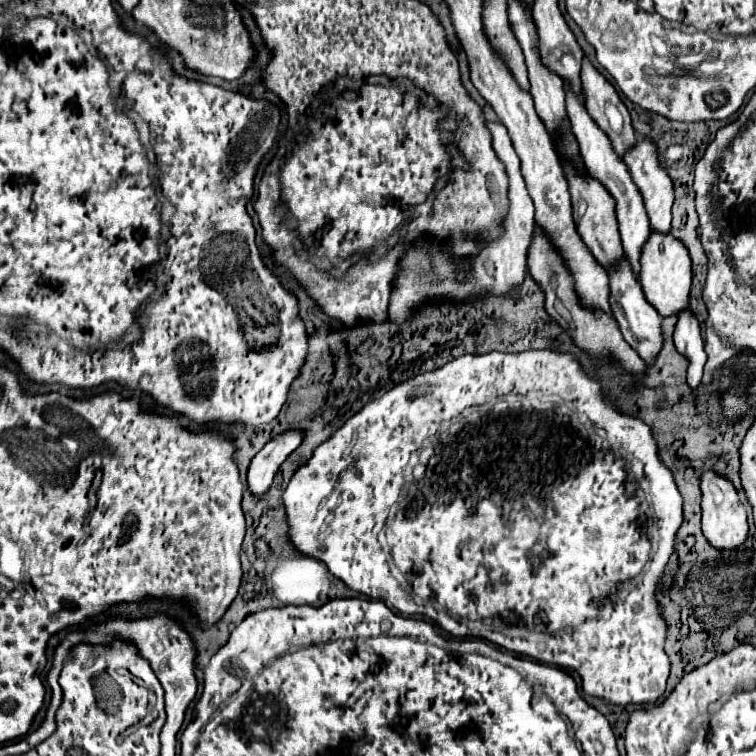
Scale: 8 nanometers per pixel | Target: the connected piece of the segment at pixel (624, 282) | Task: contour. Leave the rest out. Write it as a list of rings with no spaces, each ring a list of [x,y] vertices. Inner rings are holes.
[[[621,257],[621,263],[617,263],[617,271],[609,271],[609,303],[613,303],[613,317],[619,323],[619,331],[623,333],[623,339],[649,365],[657,357],[663,345],[661,317],[657,315],[657,311],[653,311],[653,305],[645,299],[645,293],[641,291],[641,283],[633,275],[633,269],[629,267],[629,259],[625,257]]]

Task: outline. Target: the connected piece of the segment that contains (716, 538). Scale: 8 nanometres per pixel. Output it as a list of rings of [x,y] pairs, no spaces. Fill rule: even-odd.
[[[703,471],[701,475],[701,509],[703,509],[703,535],[709,539],[709,543],[715,549],[735,549],[739,547],[745,537],[747,537],[747,515],[745,515],[745,505],[739,497],[739,491],[735,489],[735,485],[715,473],[715,471]]]

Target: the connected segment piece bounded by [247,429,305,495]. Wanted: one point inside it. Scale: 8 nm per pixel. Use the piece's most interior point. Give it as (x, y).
(264, 465)

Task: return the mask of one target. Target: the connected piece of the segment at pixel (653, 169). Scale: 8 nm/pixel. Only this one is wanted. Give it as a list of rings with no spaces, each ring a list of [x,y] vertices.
[[[637,135],[637,143],[633,145],[633,151],[629,151],[629,155],[625,155],[623,159],[629,167],[629,173],[635,181],[635,185],[639,187],[643,201],[645,201],[645,209],[651,221],[651,229],[659,231],[659,233],[667,233],[671,229],[671,205],[673,205],[673,181],[667,173],[667,169],[661,165],[659,161],[659,149],[657,145],[649,139],[649,137],[641,137]]]

